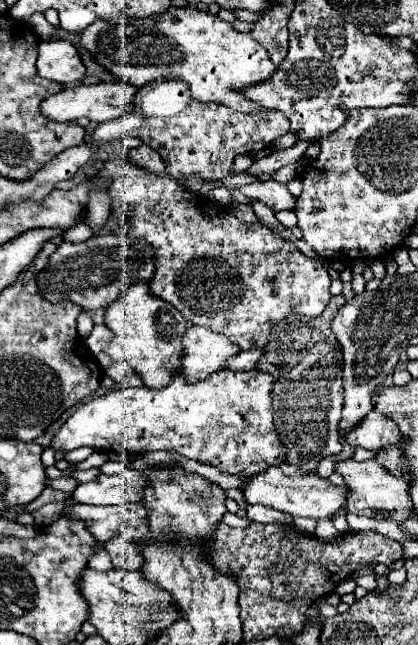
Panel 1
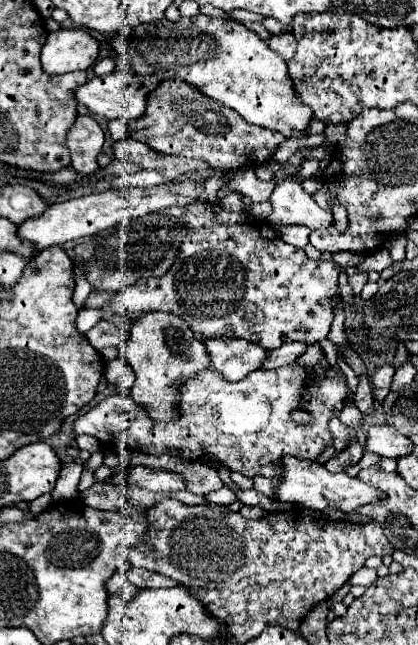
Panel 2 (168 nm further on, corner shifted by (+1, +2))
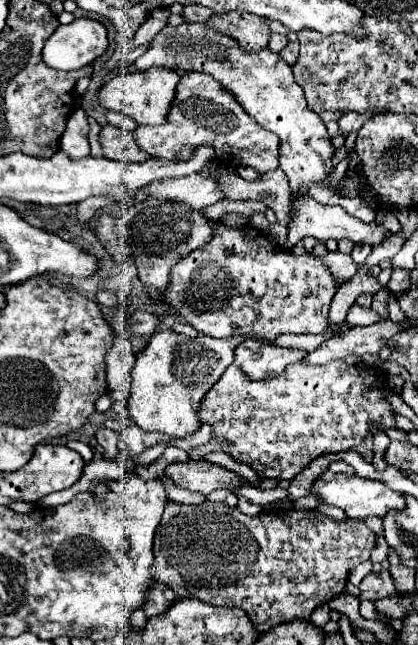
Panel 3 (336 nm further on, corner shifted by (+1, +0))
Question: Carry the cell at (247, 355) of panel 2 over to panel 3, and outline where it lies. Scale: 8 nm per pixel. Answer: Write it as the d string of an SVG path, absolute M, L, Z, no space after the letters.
M245 339L235 349L235 365L241 367L251 379L273 379L283 375L289 363L301 361L307 351L277 347L255 339Z

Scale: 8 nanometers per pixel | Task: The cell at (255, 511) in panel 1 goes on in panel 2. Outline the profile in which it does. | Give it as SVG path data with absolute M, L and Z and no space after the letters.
M221 487L219 491L209 493L209 495L207 495L207 501L217 503L217 505L231 505L233 501L237 501L237 495L235 495L235 491L231 491L231 489L227 489L227 487Z

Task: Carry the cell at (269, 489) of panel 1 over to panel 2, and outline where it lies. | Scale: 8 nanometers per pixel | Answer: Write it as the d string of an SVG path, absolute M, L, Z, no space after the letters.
M285 457L281 459L281 483L275 489L275 499L281 503L291 503L291 505L303 505L311 511L321 511L321 513L331 513L331 511L341 511L341 513L351 513L361 505L375 503L381 499L381 491L375 487L349 477L345 473L329 473L321 463L309 461L309 459L297 459L297 457Z

